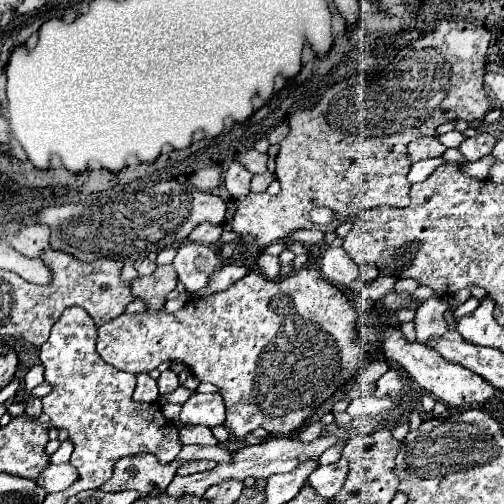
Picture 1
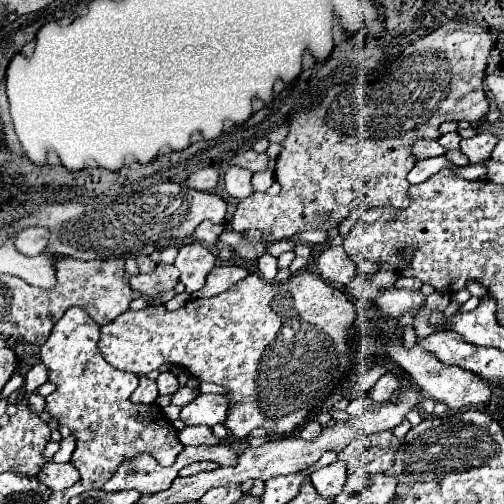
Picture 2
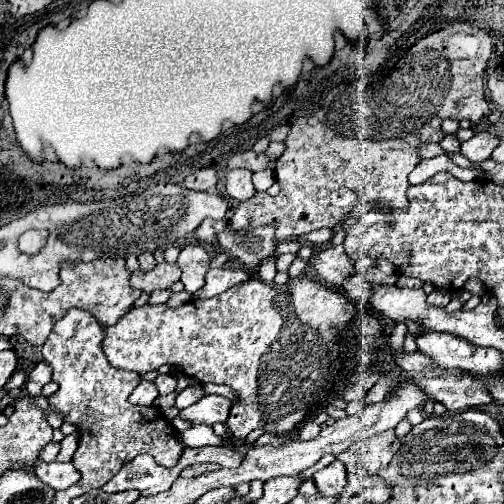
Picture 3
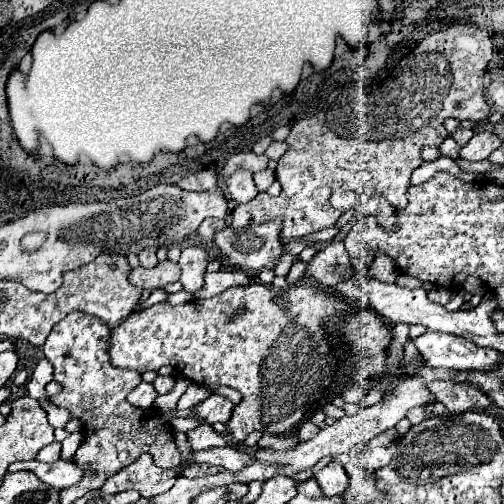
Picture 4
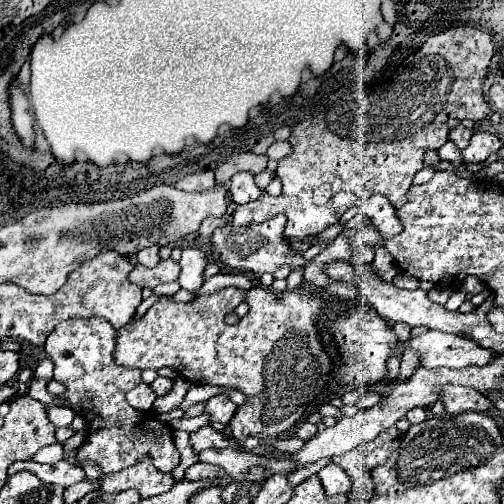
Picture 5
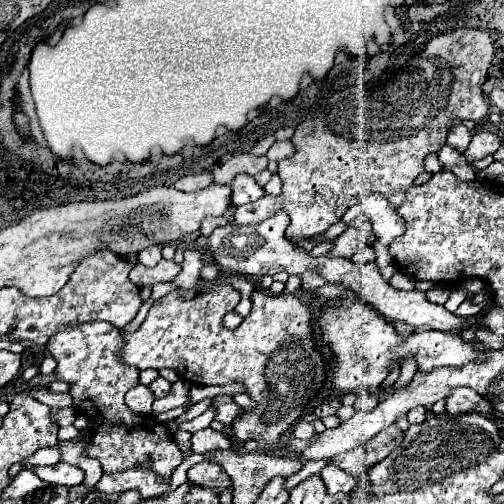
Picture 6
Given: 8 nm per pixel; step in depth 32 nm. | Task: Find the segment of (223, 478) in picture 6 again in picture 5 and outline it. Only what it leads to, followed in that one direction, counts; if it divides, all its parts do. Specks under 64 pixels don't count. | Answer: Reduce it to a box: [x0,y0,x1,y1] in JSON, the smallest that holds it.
[186,462,226,480]

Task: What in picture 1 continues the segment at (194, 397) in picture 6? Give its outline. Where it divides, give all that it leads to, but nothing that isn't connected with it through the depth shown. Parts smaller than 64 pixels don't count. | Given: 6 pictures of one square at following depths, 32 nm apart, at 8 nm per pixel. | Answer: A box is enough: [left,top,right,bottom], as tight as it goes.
[160,386,192,404]

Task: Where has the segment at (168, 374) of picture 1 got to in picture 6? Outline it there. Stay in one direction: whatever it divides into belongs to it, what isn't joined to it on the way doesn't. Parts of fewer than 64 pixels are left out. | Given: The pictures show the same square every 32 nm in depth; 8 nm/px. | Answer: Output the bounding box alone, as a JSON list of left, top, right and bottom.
[150,376,172,398]

